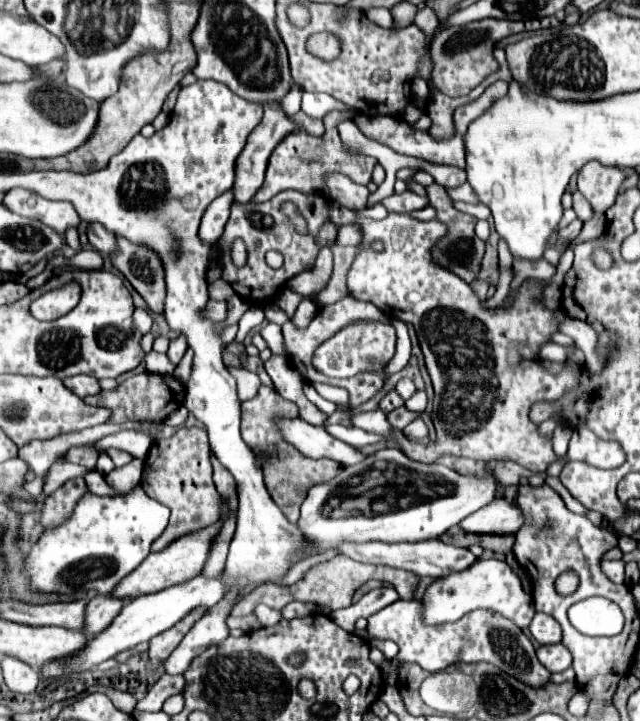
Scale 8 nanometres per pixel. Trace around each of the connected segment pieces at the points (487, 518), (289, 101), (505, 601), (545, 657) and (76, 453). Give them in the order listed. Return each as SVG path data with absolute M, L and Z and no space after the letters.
M499 498L491 506L485 506L475 514L467 516L463 522L459 522L459 526L465 532L475 534L511 534L517 532L523 526L523 522L525 518L521 510Z
M293 84L293 88L291 88L291 92L285 96L285 100L281 102L281 110L285 112L285 114L297 114L299 112L299 106L301 106L301 94L303 94L303 90L297 86L297 84Z
M477 560L471 568L463 572L455 572L445 578L439 578L435 584L427 588L423 604L425 604L423 618L427 624L455 622L467 612L485 608L513 620L519 628L525 630L531 624L531 618L535 616L531 594L527 594L521 588L517 574L513 574L511 568L499 560Z
M563 644L539 646L537 658L549 672L563 672L571 666L571 652Z
M77 446L77 448L71 448L67 452L67 460L73 462L73 464L81 464L89 470L95 468L97 464L97 458L99 458L99 452L93 448L93 446Z

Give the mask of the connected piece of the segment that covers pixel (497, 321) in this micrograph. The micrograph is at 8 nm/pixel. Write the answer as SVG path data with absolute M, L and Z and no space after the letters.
M333 200L331 204L331 222L345 226L351 222L361 224L363 228L363 242L381 242L381 252L359 252L355 258L349 274L347 284L351 296L359 300L373 302L381 312L391 314L399 320L411 322L415 326L419 346L425 356L425 366L433 382L433 404L431 404L431 420L437 430L435 452L437 456L457 456L457 458L471 458L471 460L511 460L521 464L523 468L535 472L545 472L547 466L557 458L553 452L551 436L539 434L537 424L531 422L529 410L535 402L557 402L563 392L575 390L581 378L581 366L565 364L559 374L549 372L541 366L539 350L543 344L551 342L551 336L561 330L561 324L569 320L569 316L557 308L555 312L549 310L543 302L543 290L547 286L545 280L529 278L525 280L513 296L507 296L497 310L485 310L483 302L473 288L463 282L453 272L433 264L429 260L429 252L445 234L445 226L437 220L433 222L419 222L415 218L407 218L405 214L389 214L385 220L357 220L355 214Z

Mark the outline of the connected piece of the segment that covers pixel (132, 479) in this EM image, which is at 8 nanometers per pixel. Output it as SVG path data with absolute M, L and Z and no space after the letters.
M132 460L123 468L115 468L107 476L107 482L113 490L133 490L141 482L144 465L144 460Z

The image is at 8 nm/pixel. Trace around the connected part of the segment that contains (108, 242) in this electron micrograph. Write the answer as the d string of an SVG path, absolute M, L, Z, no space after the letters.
M89 224L87 236L89 236L91 246L93 246L99 254L111 258L111 256L117 252L117 238L115 238L111 232L107 232L103 226L99 226L99 224Z

